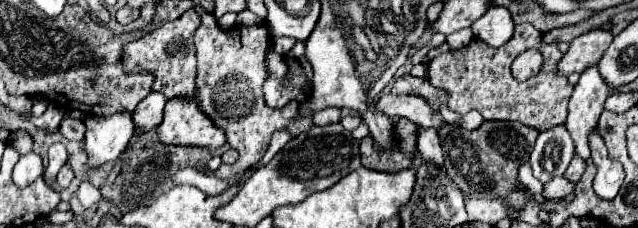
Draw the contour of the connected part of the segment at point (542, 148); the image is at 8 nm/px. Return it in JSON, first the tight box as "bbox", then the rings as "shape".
{"bbox":[529,126,573,182],"shape":[[[555,126],[539,134],[529,164],[533,168],[533,176],[539,182],[549,182],[555,176],[563,176],[573,156],[573,140],[569,138],[567,128]]]}

